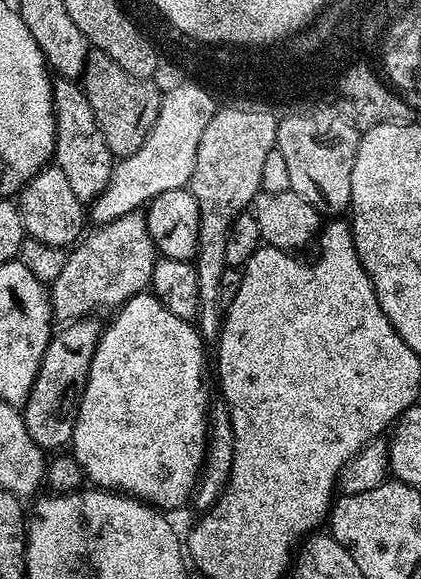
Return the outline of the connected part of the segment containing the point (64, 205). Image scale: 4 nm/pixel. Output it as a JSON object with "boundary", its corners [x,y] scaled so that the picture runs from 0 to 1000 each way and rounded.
{"boundary":[[[114,283],[100,294],[90,294],[45,330],[40,354],[57,399],[107,421],[159,428],[185,420],[200,402],[200,351],[188,349],[183,339],[173,339],[173,323],[166,321],[164,311],[154,311],[154,297],[145,297],[140,287]]]}

